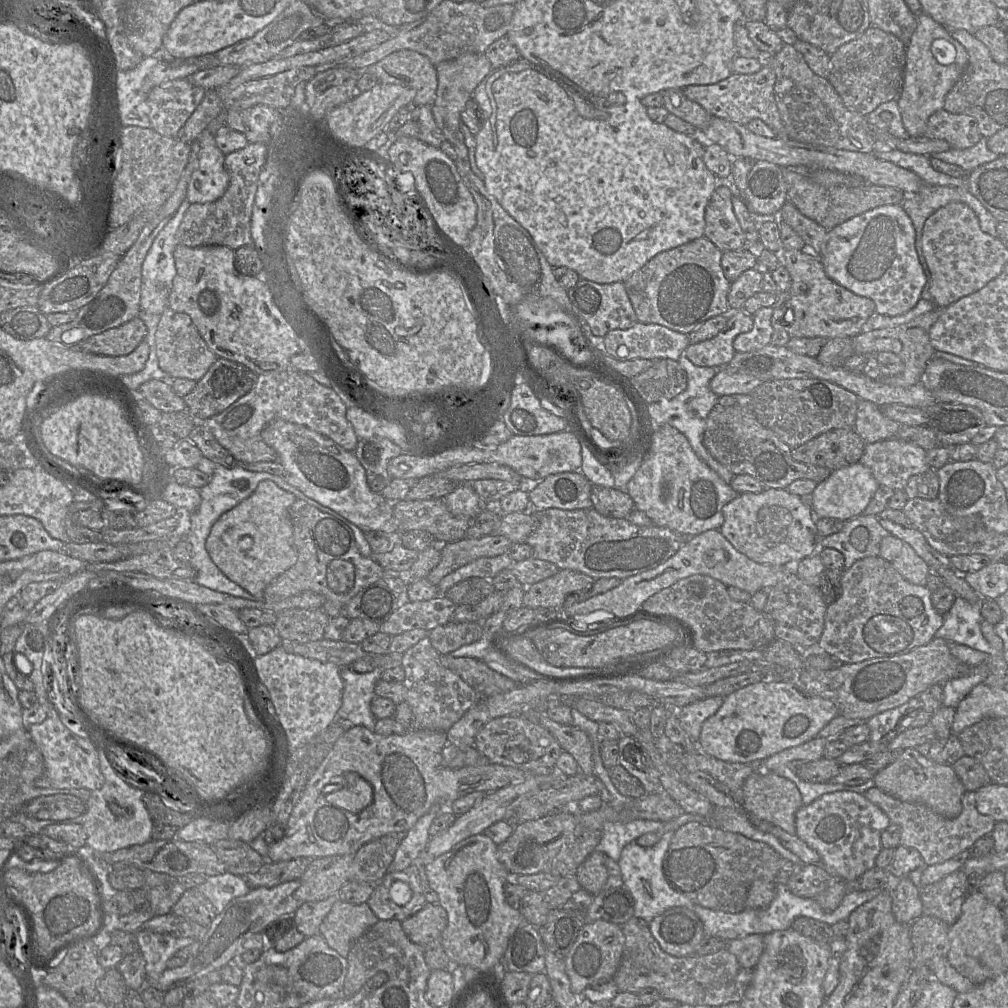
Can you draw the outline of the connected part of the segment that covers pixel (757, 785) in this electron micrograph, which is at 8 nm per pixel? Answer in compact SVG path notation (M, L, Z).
M756 770L742 786L741 805L752 820L763 820L789 834L796 834L795 816L803 804L801 794L793 781L773 772Z

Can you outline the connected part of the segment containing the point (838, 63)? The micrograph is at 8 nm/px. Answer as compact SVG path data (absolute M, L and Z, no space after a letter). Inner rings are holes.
M870 26L862 35L841 45L830 55L827 80L847 108L866 116L880 104L898 97L905 63L906 45L894 35Z

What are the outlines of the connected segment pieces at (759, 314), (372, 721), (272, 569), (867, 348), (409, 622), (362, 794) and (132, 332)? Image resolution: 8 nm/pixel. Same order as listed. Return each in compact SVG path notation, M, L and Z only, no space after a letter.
M763 307L753 314L753 328L734 339L735 352L750 352L761 349L771 342L773 327L771 323L773 307Z
M350 667L340 668L344 689L337 720L374 731L377 719L371 711L371 703L376 697L375 685L382 679L384 670L377 667L369 673L358 673Z
M263 480L249 497L220 516L206 540L206 550L217 567L258 600L263 599L264 590L270 582L298 561L289 517L289 508L296 499L292 493L281 489L274 482Z
M935 307L911 321L895 327L862 331L853 338L854 354L876 355L889 351L895 353L904 364L904 370L891 377L882 377L882 381L893 386L908 387L921 381L922 375L929 361L935 356L935 350L930 343L929 331L938 319L943 309Z
M445 595L426 601L405 601L381 625L380 632L392 637L417 628L430 632L448 623L456 608L457 605Z
M360 776L352 779L351 786L327 792L325 799L334 806L358 813L373 802L374 792L372 785Z
M137 316L116 328L93 335L70 349L104 356L125 356L134 351L146 335L147 327Z

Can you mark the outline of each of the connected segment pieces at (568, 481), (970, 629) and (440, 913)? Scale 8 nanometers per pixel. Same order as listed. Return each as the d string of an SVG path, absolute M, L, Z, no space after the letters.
M577 472L552 474L542 481L527 480L531 512L550 508L562 510L592 508L591 490L590 481L582 473Z
M957 597L944 617L943 625L935 633L936 638L969 646L989 656L992 654L993 648L981 631L983 617L979 604Z
M426 903L422 909L402 922L402 928L413 943L425 947L434 940L441 940L447 922L447 913L439 903Z

